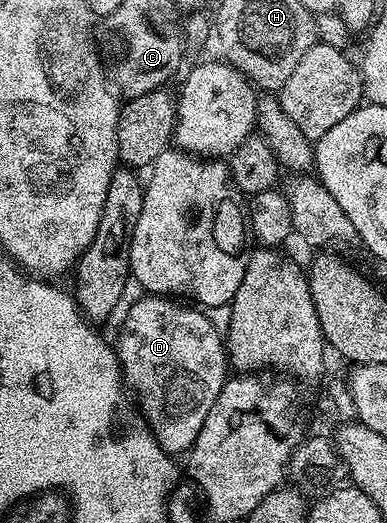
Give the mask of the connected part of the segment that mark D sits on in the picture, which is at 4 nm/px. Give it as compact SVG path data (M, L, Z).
M144 295L130 307L128 318L119 326L117 333L120 334L116 341L114 337L123 384L136 389L141 407L148 412L147 428L169 455L183 454L191 449L194 439L198 439L198 431L202 431L202 423L206 423L206 415L210 415L210 407L214 407L214 399L218 399L218 391L222 391L230 373L225 338L204 313L207 312L176 299Z

